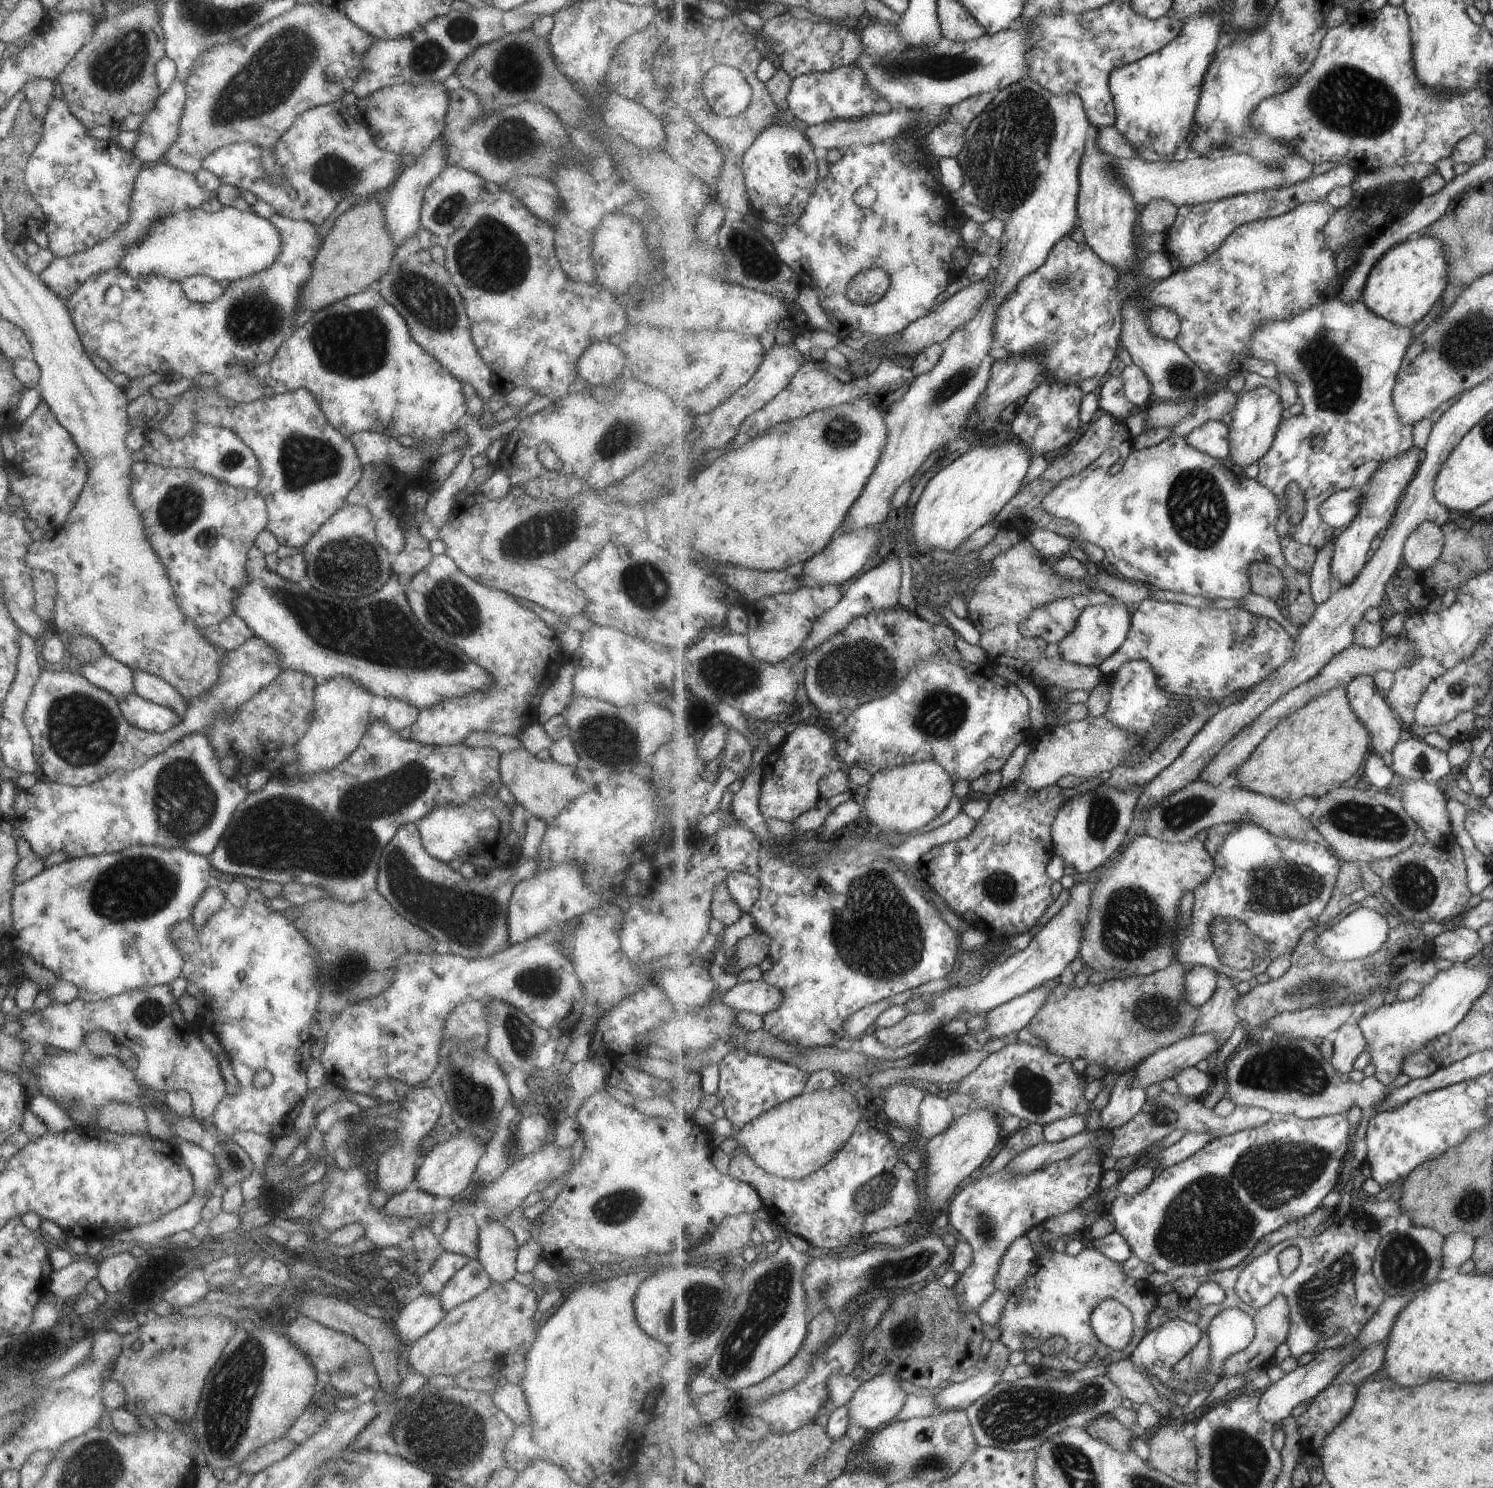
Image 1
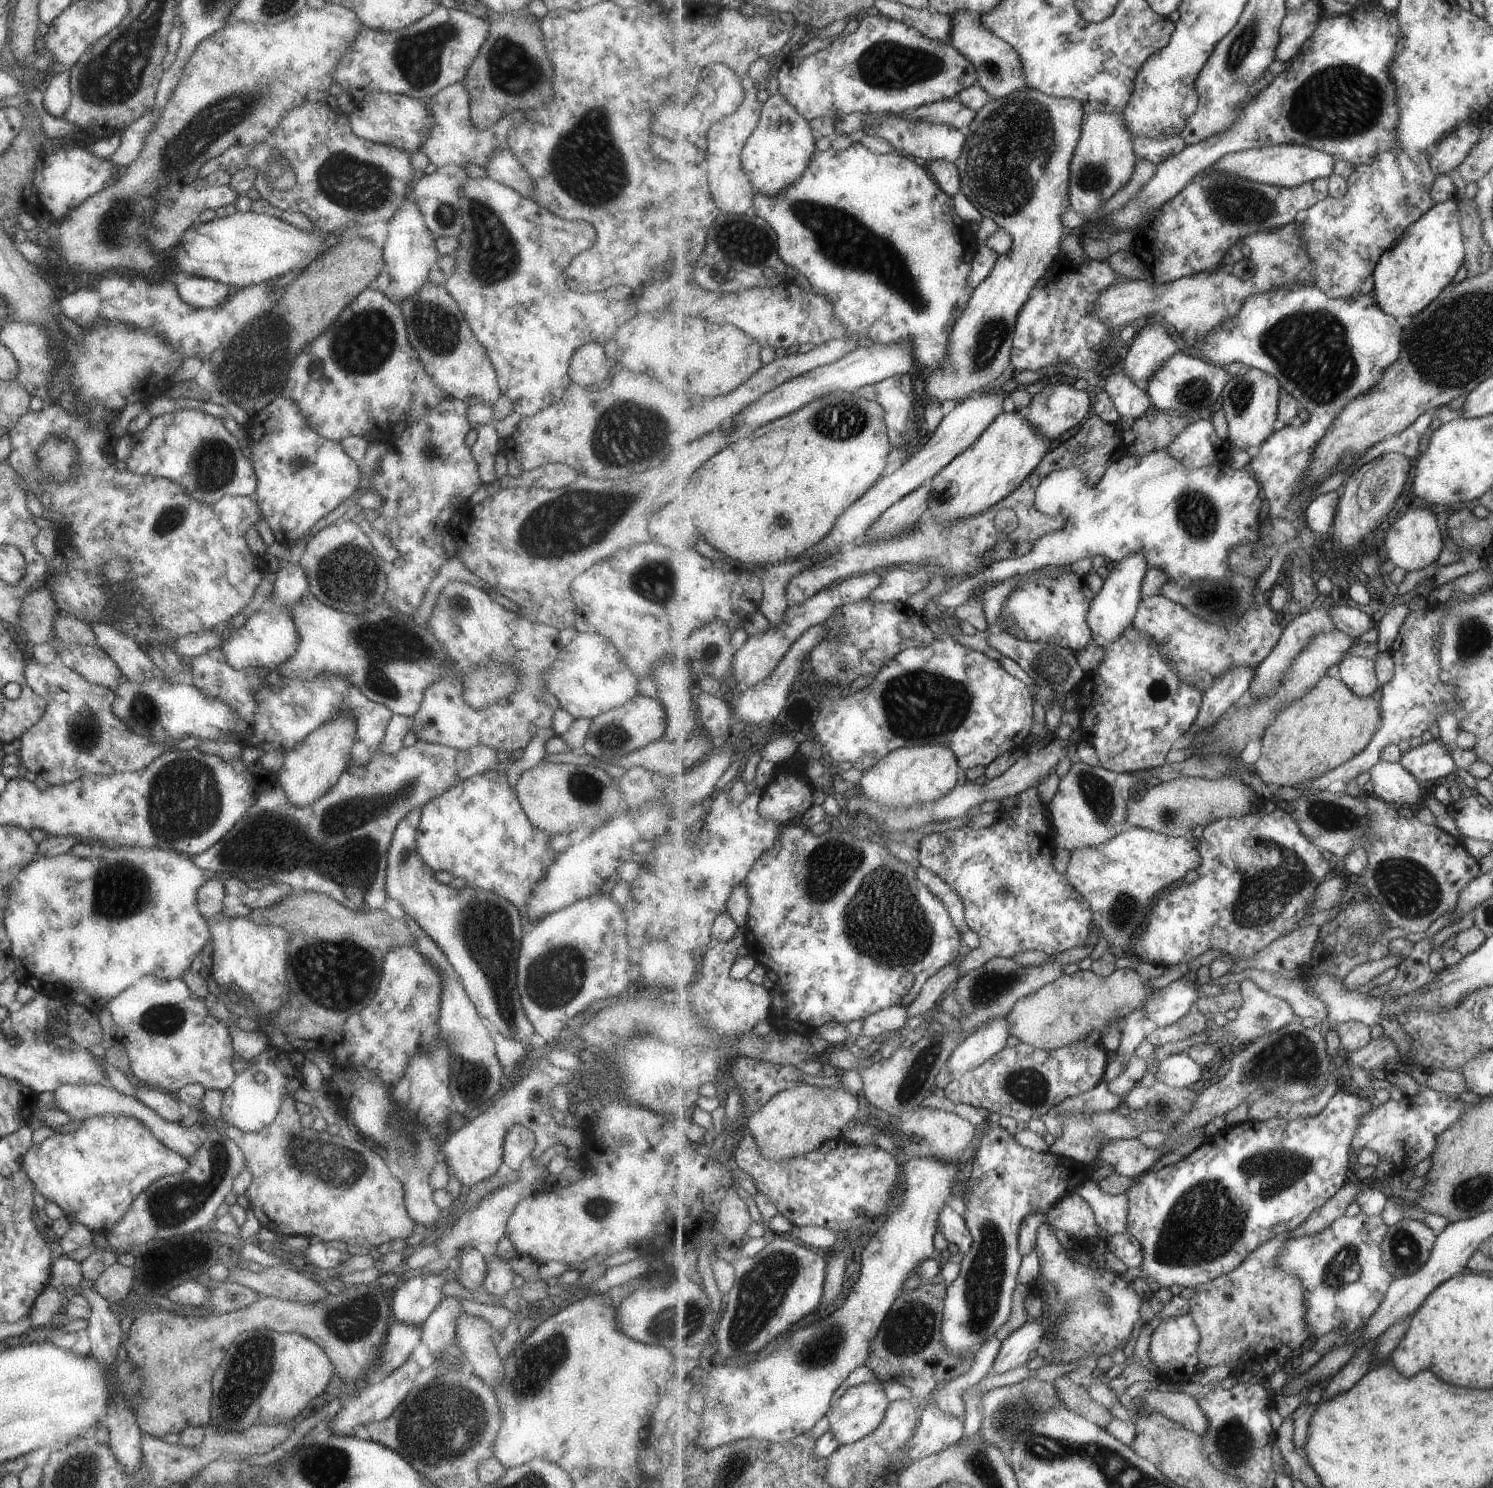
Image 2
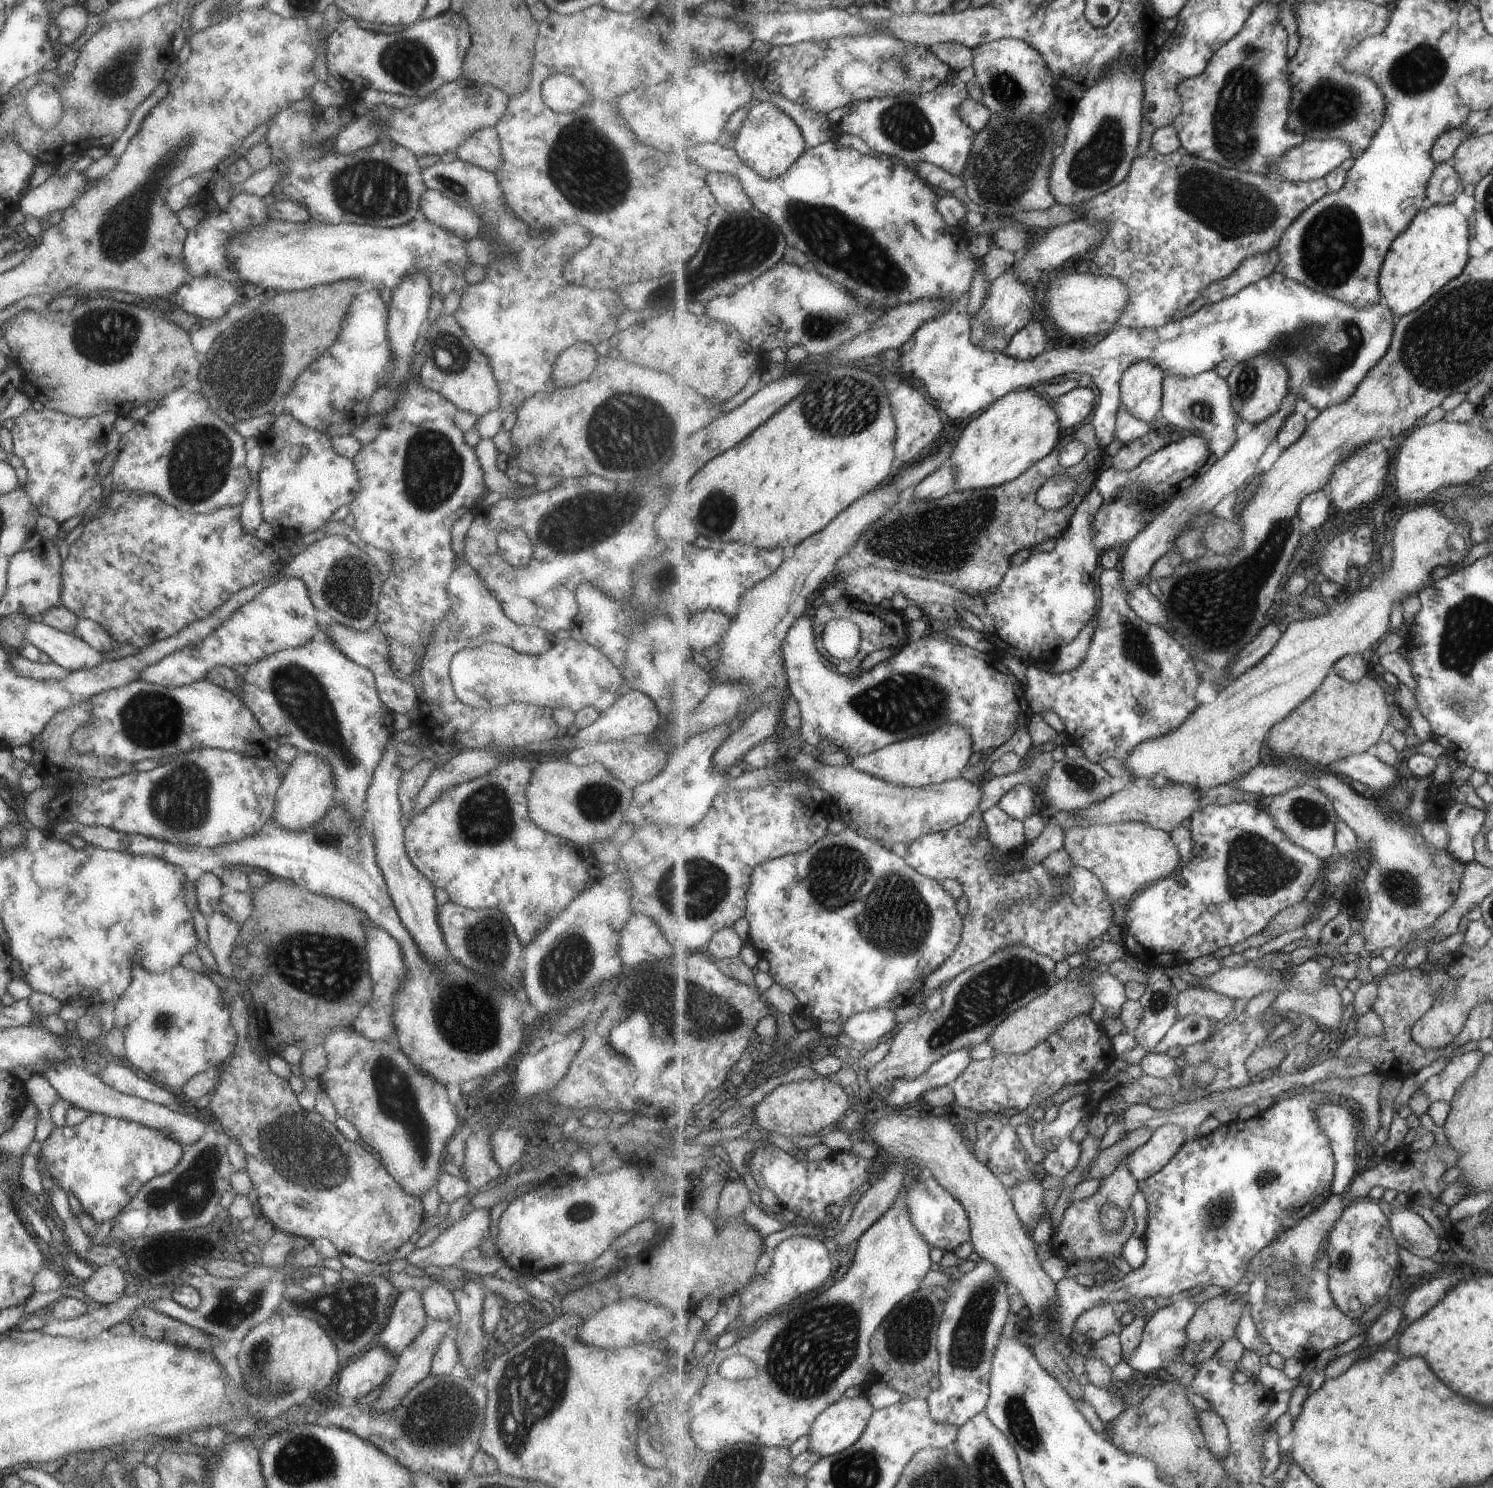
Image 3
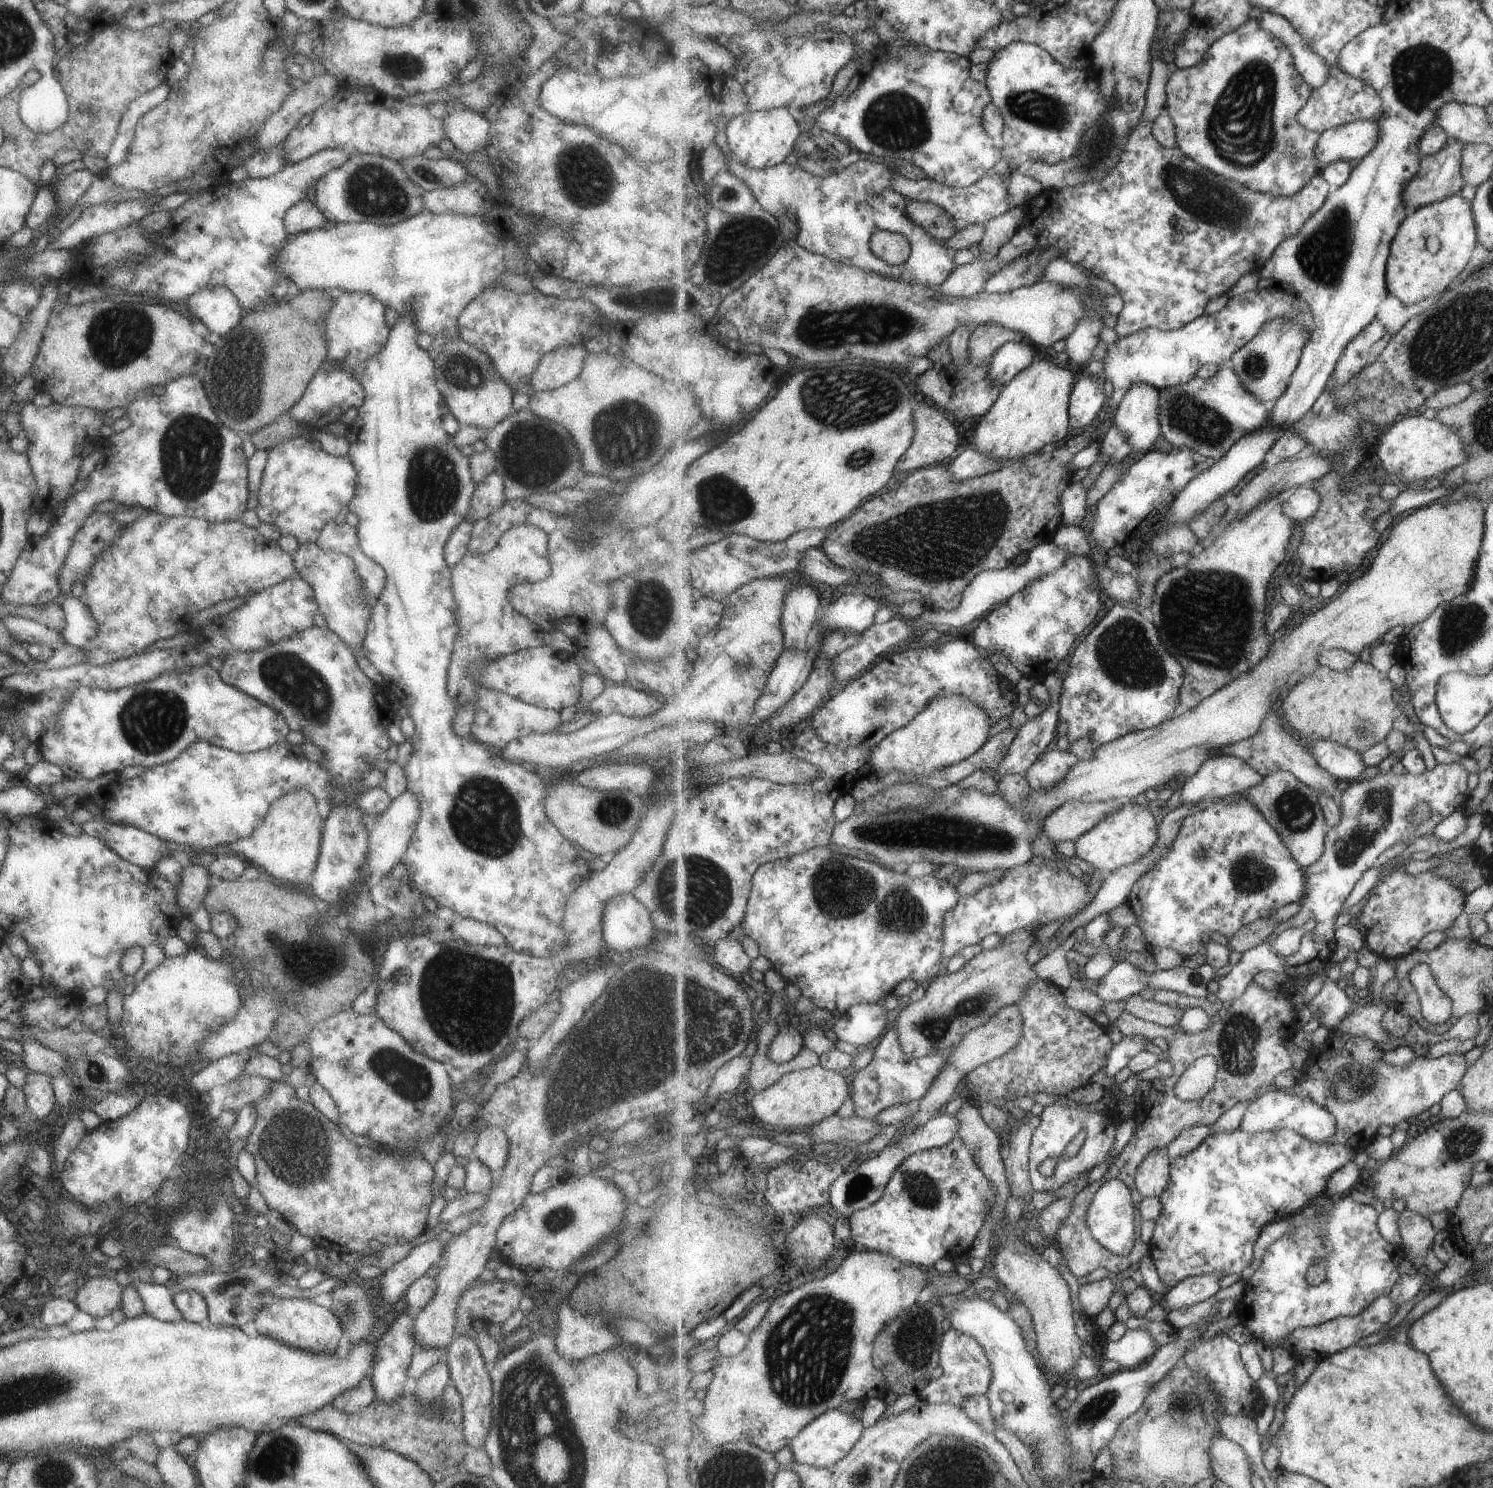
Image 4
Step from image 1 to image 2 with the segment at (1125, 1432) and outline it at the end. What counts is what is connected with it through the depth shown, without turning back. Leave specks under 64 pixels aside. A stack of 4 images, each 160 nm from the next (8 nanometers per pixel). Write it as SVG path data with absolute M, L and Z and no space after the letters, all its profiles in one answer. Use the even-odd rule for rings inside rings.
M1065 1374L1056 1377L1054 1382L1059 1389L1060 1395L1064 1398L1067 1408L1106 1429L1114 1419L1113 1414L1091 1398L1087 1387L1084 1388L1081 1385L1073 1384L1069 1380L1069 1376Z

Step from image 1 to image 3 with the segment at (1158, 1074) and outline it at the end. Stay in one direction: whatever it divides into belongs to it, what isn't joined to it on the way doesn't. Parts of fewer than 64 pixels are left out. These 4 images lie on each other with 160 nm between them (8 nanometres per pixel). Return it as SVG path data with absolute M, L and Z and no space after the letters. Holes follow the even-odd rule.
M1325 985L1315 991L1300 991L1291 989L1281 993L1272 1002L1270 1007L1279 1013L1282 1019L1294 1017L1311 1018L1317 1020L1324 1030L1333 1034L1337 1029L1343 1015L1341 1004L1341 991L1333 985Z

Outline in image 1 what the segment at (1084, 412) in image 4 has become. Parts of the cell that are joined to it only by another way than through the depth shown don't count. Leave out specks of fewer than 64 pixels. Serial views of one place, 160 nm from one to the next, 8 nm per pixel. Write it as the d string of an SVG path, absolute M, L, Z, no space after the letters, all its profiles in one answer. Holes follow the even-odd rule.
M1049 380L1040 384L1031 395L1026 397L1024 403L1016 406L1016 417L1010 422L1012 433L1027 445L1032 452L1032 467L1025 476L1025 484L1033 482L1047 470L1048 462L1045 454L1059 452L1061 448L1069 446L1081 430L1081 400L1085 396L1078 385Z

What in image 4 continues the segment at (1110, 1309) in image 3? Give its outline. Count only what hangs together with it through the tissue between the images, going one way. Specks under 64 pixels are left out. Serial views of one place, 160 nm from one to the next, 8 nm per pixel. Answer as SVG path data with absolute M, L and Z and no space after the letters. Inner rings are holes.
M1109 1278L1087 1283L1079 1288L1079 1302L1081 1310L1091 1321L1096 1322L1096 1318L1101 1311L1108 1308L1111 1297L1114 1295L1115 1284Z

